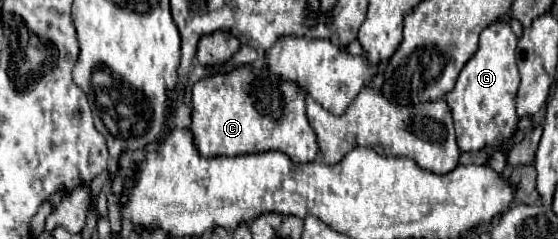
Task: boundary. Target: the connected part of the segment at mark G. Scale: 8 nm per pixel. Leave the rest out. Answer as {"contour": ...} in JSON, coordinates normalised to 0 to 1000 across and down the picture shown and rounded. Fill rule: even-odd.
{"contour":[[[889,88],[875,105],[860,138],[857,213],[832,272],[814,372],[799,397],[814,490],[821,615],[828,632],[860,632],[871,607],[892,615],[900,590],[921,565],[928,498],[918,448],[918,397],[925,397],[925,364],[932,347],[921,213],[925,146],[918,138],[910,88]]]}

